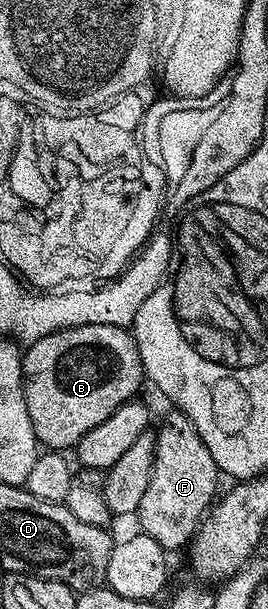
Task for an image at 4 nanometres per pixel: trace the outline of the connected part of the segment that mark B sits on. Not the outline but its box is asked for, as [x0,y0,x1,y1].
[22,324,144,450]

